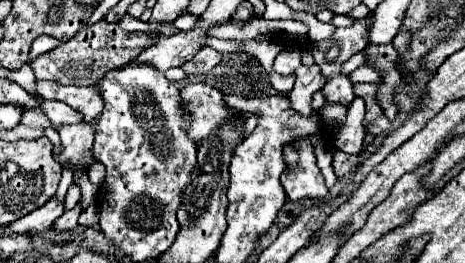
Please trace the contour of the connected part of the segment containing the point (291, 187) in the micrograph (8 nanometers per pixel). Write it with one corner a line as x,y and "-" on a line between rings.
307,137
293,141
293,145
299,151
299,163
291,169
287,169
287,175
281,177
281,185
291,201
301,201
301,199
317,199
325,201
327,199
327,187
323,183
323,175
317,167
317,159
311,147
311,141

